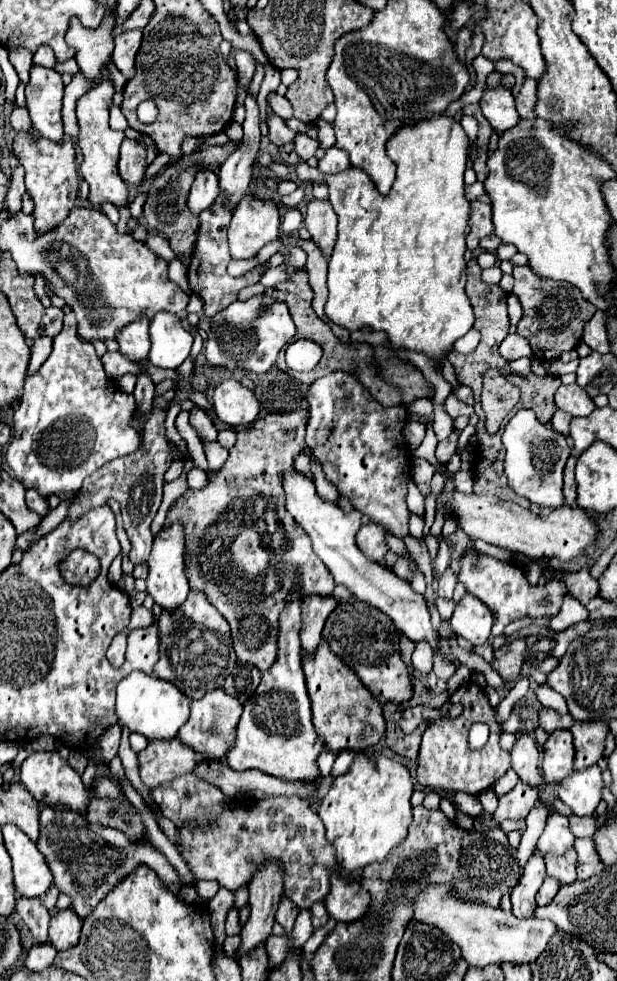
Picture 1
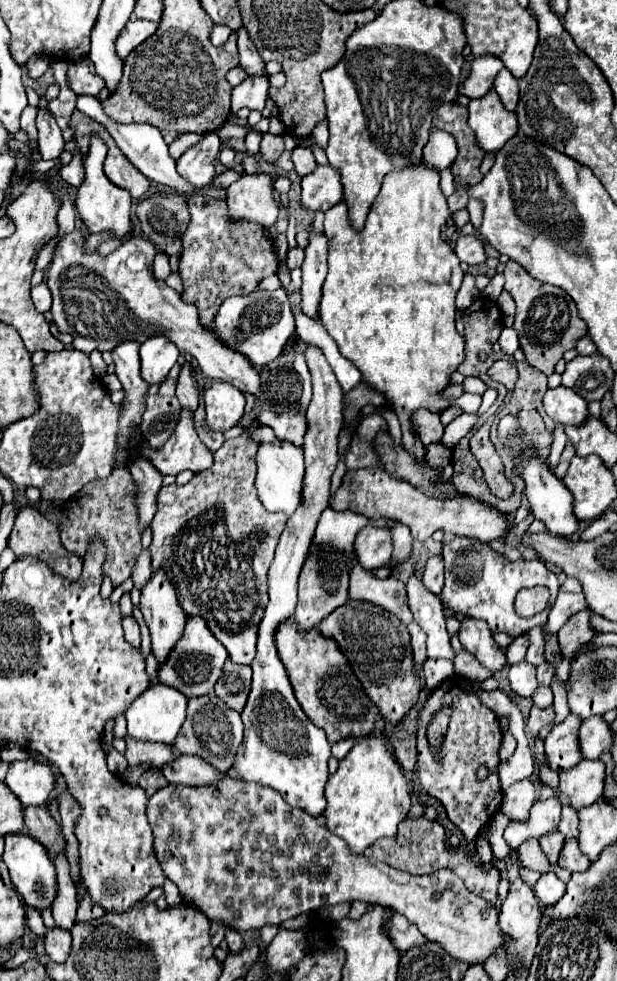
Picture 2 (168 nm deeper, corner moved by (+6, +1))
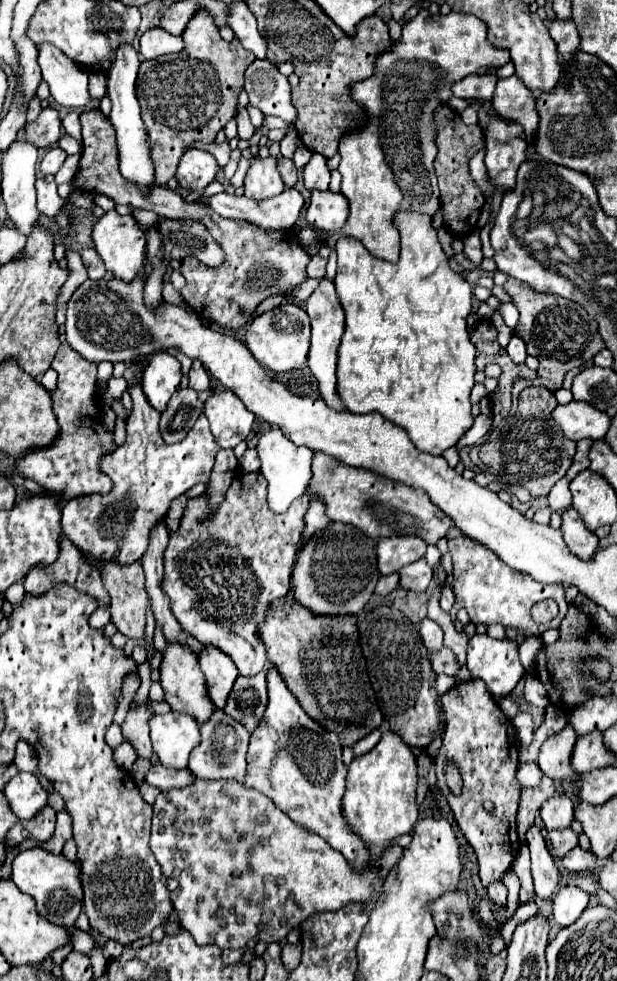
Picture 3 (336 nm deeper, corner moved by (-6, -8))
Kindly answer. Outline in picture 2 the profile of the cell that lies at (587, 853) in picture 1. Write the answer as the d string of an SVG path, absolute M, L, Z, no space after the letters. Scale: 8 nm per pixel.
M565 839L565 845L561 849L557 865L563 867L563 869L569 869L571 873L575 873L575 871L585 871L591 865L591 861L587 859L587 855L583 855L579 851L577 839Z

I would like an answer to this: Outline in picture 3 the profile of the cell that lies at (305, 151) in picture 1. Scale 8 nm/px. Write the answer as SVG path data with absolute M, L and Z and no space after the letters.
M313 154L303 170L303 182L307 190L327 190L329 188L329 168L321 154Z

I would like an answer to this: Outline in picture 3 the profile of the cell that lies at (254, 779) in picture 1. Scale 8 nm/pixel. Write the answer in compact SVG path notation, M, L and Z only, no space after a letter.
M153 764L153 768L147 772L145 780L151 786L157 786L161 790L171 790L171 788L185 788L191 782L195 782L195 774L191 774L191 770L183 768L183 770L171 770L165 768L163 764Z

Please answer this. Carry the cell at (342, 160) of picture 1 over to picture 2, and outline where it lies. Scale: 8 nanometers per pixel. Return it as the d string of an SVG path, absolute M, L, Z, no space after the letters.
M317 165L317 169L301 181L301 207L309 211L327 211L343 199L339 173L329 165Z

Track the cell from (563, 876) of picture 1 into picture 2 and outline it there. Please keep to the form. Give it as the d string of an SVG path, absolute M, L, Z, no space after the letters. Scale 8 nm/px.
M555 829L555 831L551 831L551 833L543 835L543 837L539 837L539 843L541 843L543 853L545 853L547 859L551 861L551 865L555 865L557 859L559 859L559 853L561 853L561 849L563 849L565 837Z

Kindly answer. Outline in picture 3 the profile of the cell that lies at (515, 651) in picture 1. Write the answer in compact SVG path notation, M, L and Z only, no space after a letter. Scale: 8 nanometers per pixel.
M443 648L435 654L431 654L431 666L437 674L449 674L449 676L457 676L457 672L461 668L455 654L449 648Z

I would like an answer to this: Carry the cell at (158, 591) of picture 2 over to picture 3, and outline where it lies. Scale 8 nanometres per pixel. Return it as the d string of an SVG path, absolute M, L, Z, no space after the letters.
M167 642L163 658L161 658L161 684L165 690L165 700L169 702L169 706L173 710L195 716L199 724L209 720L209 716L213 714L213 704L207 696L205 678L203 678L203 672L199 670L197 656L191 654L191 650L187 650L187 646L171 646L171 642Z

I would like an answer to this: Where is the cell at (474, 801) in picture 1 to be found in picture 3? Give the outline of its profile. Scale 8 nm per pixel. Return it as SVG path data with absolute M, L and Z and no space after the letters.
M557 784L557 792L553 798L549 798L543 806L541 806L541 820L547 828L547 832L551 830L563 830L569 828L571 820L573 820L573 802L569 796L565 796L561 784Z

